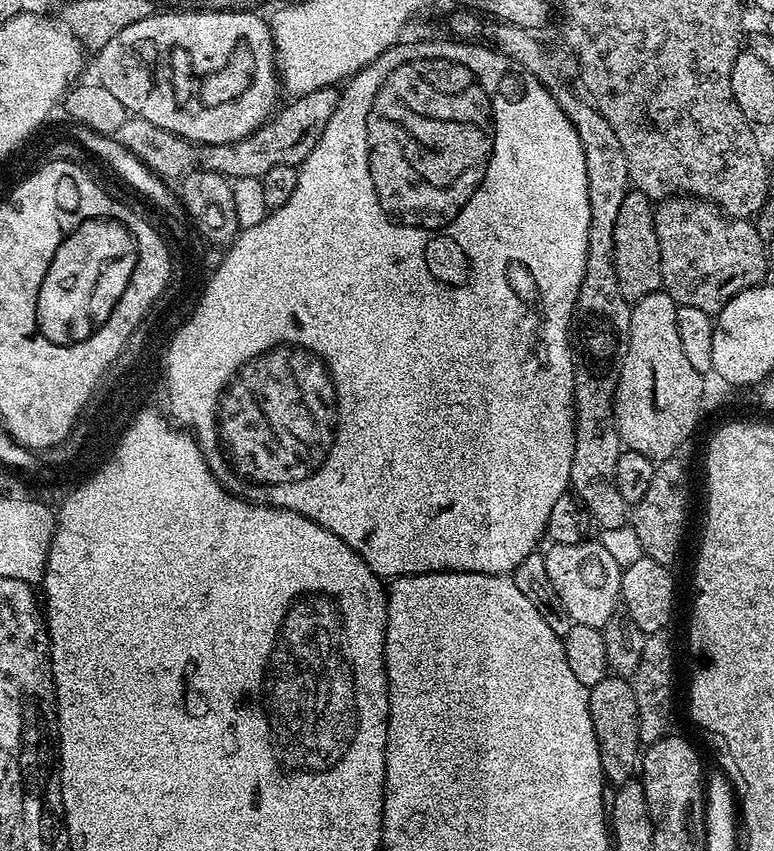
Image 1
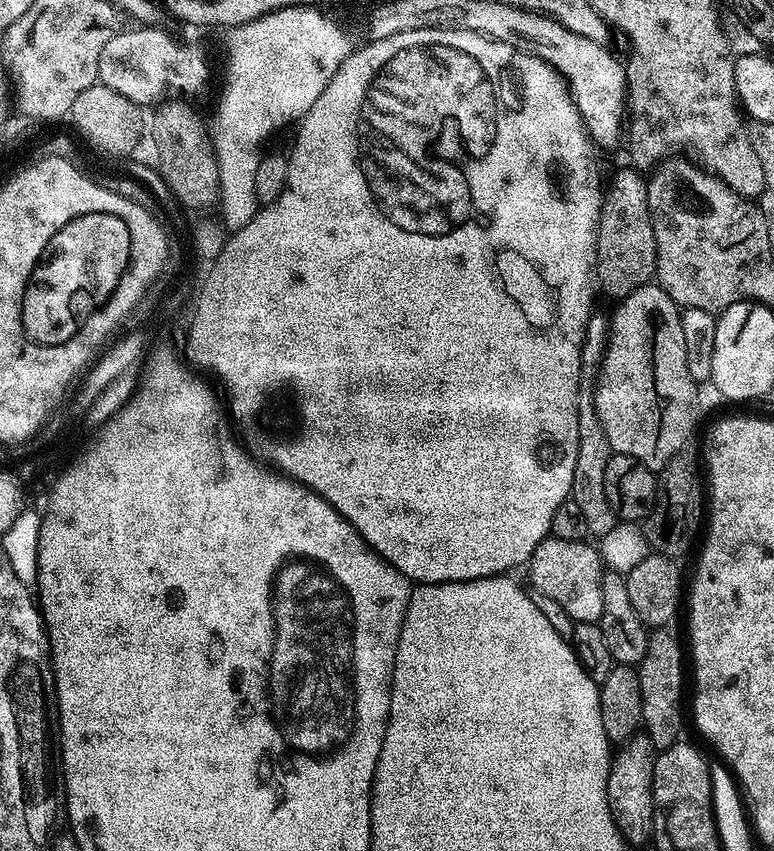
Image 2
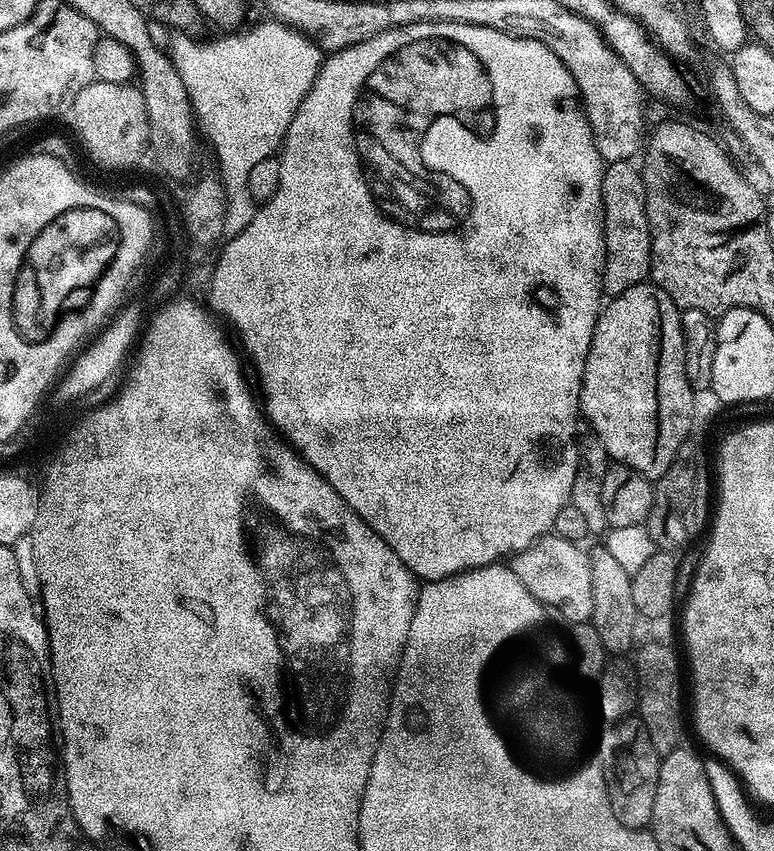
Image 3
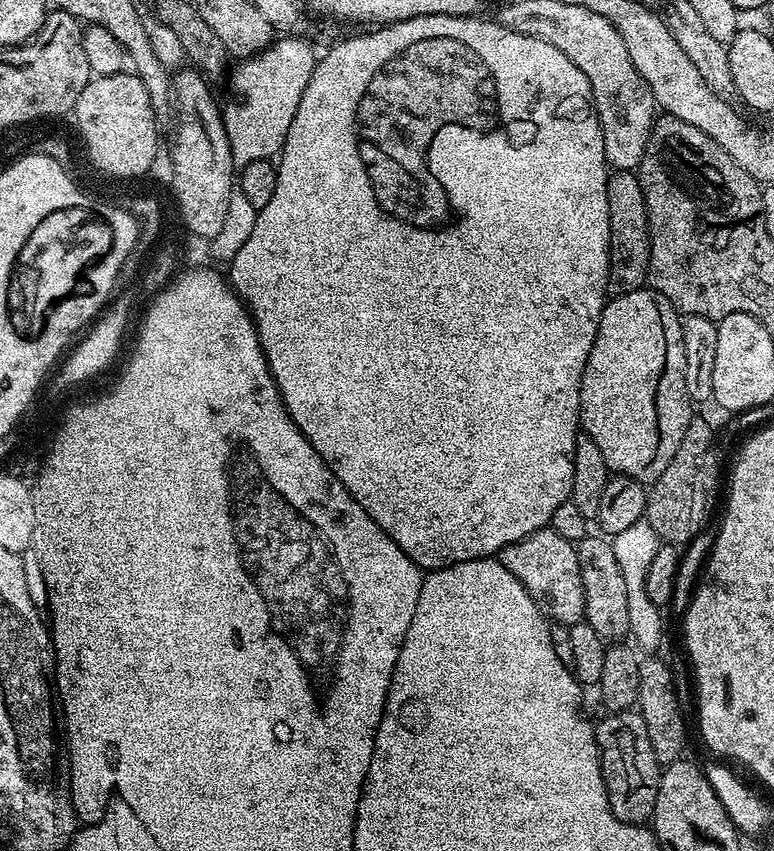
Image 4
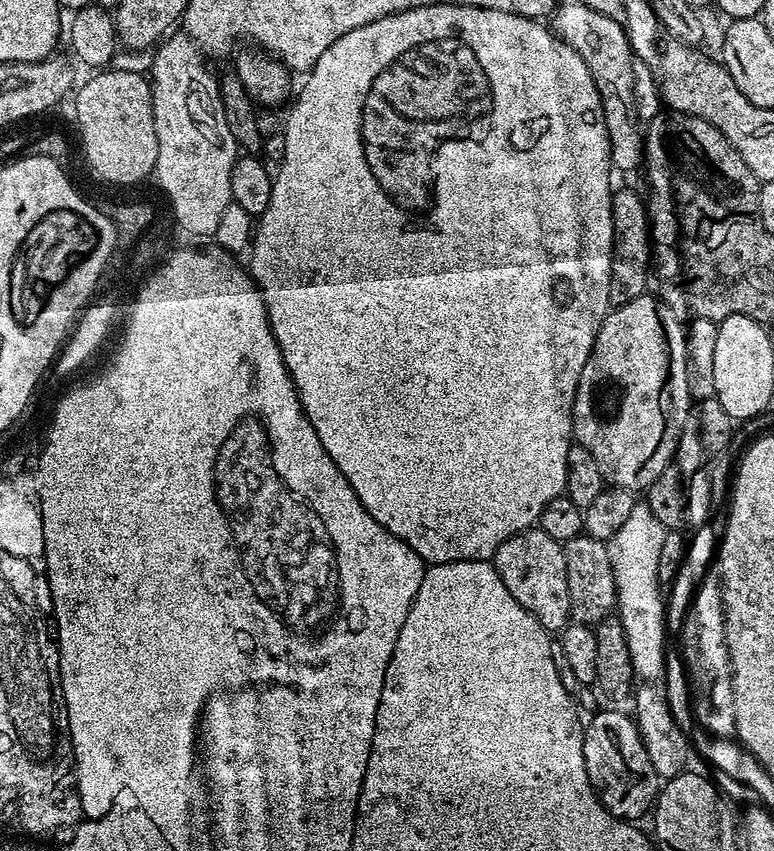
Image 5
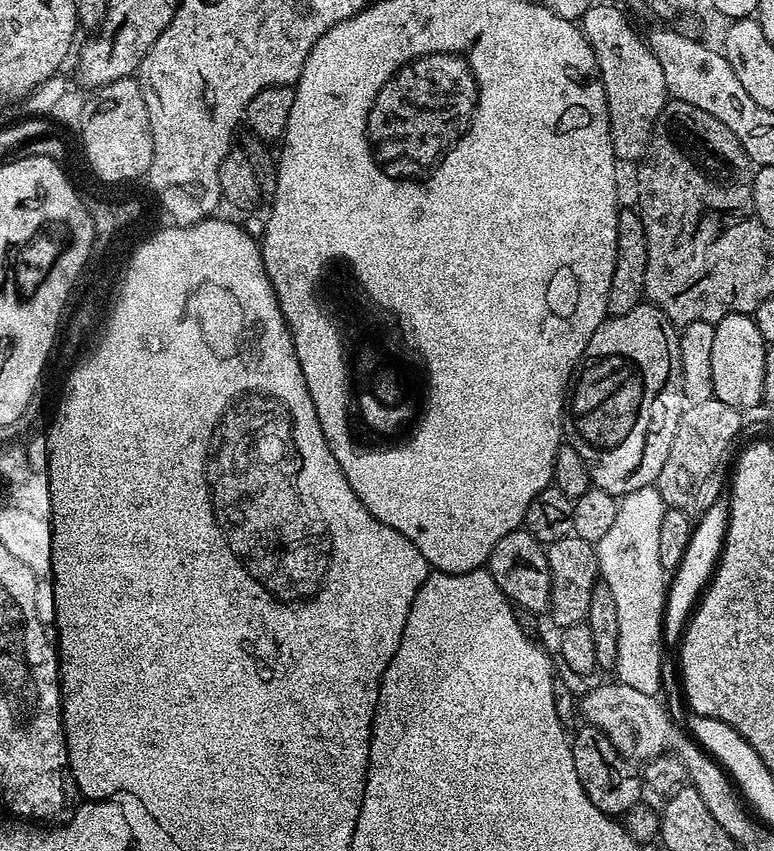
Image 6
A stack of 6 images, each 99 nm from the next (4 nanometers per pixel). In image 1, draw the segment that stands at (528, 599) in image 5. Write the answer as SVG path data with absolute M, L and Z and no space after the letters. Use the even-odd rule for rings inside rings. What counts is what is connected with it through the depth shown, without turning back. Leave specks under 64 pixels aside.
M589 538L577 544L552 544L549 549L549 552L543 553L546 574L550 577L550 586L554 586L554 594L558 594L568 619L573 624L594 626L603 630L606 622L610 622L610 618L617 615L622 604L620 597L622 570L618 562L614 562L614 557L596 538Z

